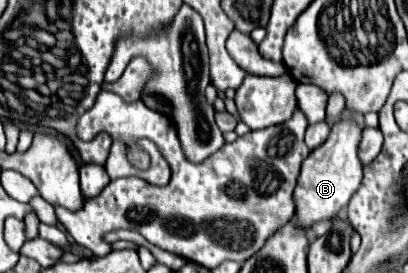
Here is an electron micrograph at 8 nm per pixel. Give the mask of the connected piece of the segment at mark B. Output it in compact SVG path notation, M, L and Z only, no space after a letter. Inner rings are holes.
M341 117L333 127L325 143L315 147L301 165L301 175L295 187L295 217L291 219L297 227L311 229L317 221L327 221L337 215L359 189L363 177L363 165L357 155L361 141L361 127L351 117Z

